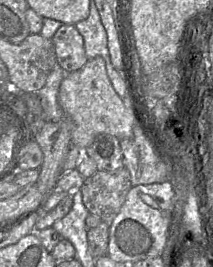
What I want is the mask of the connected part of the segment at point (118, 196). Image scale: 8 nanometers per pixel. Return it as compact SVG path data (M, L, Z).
M123 167L116 171L97 171L86 179L80 189L82 201L90 214L98 216L103 223L111 225L133 187L129 171Z

